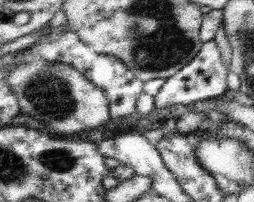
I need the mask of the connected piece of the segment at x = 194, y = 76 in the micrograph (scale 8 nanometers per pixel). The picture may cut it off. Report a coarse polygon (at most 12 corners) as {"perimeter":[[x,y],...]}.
{"perimeter":[[216,41],[174,73],[155,108],[184,108],[229,91]]}

